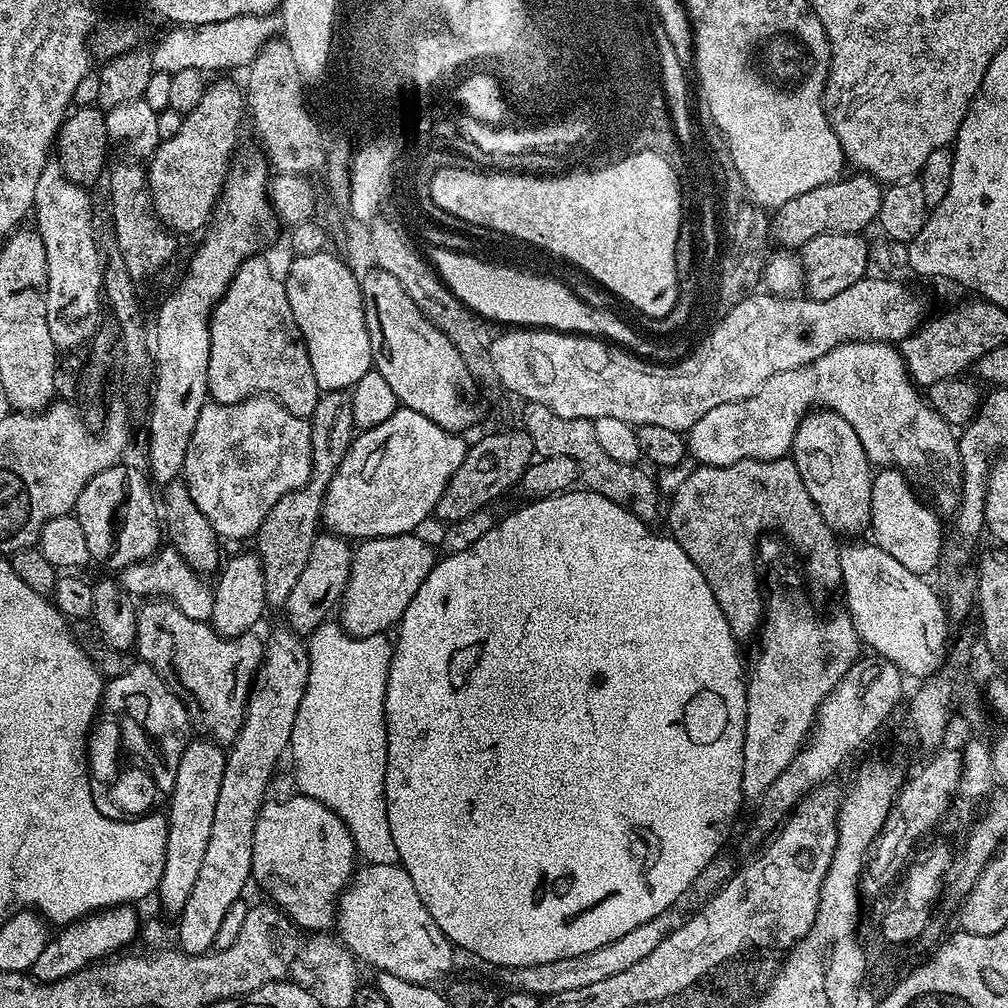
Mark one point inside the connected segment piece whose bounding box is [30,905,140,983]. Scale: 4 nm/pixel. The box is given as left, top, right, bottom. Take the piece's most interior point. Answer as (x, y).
(79, 944)

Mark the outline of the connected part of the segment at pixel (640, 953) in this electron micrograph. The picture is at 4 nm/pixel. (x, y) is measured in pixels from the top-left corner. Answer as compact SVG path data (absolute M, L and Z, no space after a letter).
M721 854L714 857L706 866L706 870L702 870L702 874L692 883L692 887L687 888L672 903L672 907L662 914L656 915L640 926L636 926L634 930L630 930L629 933L615 939L614 942L607 943L606 946L599 947L598 950L590 950L589 953L578 954L577 957L562 958L539 966L519 968L514 974L516 976L515 987L519 991L534 993L543 998L552 996L554 993L562 993L565 990L578 990L579 987L602 982L603 979L610 978L613 974L620 974L627 967L634 966L635 962L641 958L646 958L650 951L656 949L662 938L668 936L683 921L684 914L695 912L712 893L719 890L725 880L732 877L734 864L731 864L726 856Z

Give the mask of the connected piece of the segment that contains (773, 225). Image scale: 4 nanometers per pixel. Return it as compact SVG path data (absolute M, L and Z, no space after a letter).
M863 174L845 175L831 184L823 184L814 190L806 190L806 194L798 194L798 198L790 198L790 202L775 209L770 220L770 232L781 249L799 250L810 238L827 232L863 233L877 223L884 197L881 181Z

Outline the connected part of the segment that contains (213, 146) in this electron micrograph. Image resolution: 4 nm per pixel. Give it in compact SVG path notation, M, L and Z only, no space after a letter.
M216 79L207 85L198 106L183 115L184 121L178 129L178 134L174 134L174 138L161 140L146 164L148 189L152 195L156 217L164 223L165 228L177 233L199 233L211 221L220 191L228 179L228 163L231 162L232 151L236 148L236 131L240 128L240 119L245 119L246 116L246 96L241 85L239 88L232 80L214 80Z

